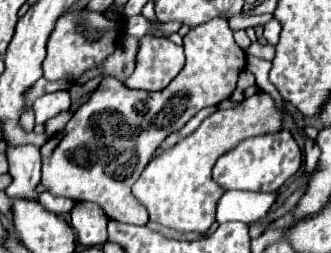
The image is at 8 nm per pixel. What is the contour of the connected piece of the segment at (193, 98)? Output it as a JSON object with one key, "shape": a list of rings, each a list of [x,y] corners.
{"shape":[[[217,16],[191,28],[189,34],[183,36],[183,46],[177,46],[163,36],[143,36],[139,40],[135,70],[125,82],[129,88],[117,78],[101,74],[101,84],[55,138],[57,144],[45,142],[41,146],[41,184],[55,196],[99,204],[111,220],[147,224],[147,210],[135,200],[131,186],[171,132],[181,130],[201,108],[217,106],[231,96],[243,68],[245,52],[233,40],[233,30],[227,18]]]}

